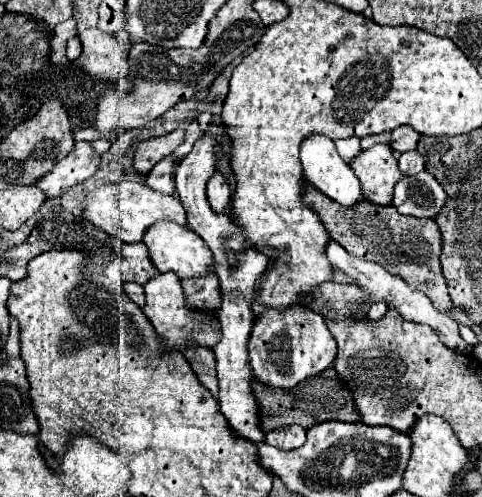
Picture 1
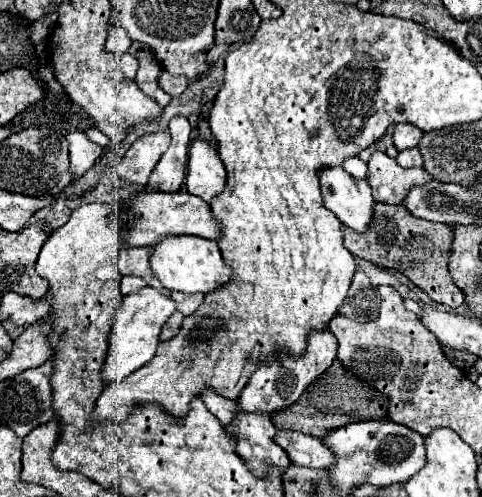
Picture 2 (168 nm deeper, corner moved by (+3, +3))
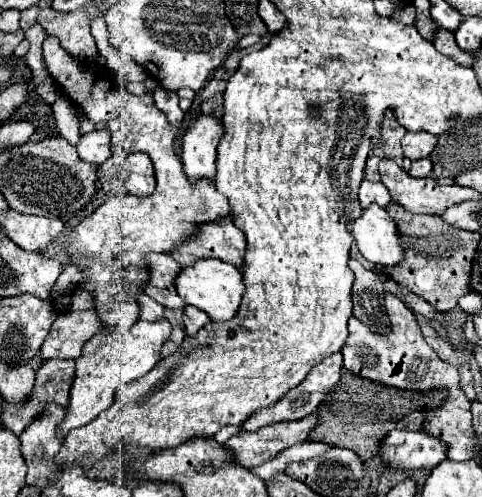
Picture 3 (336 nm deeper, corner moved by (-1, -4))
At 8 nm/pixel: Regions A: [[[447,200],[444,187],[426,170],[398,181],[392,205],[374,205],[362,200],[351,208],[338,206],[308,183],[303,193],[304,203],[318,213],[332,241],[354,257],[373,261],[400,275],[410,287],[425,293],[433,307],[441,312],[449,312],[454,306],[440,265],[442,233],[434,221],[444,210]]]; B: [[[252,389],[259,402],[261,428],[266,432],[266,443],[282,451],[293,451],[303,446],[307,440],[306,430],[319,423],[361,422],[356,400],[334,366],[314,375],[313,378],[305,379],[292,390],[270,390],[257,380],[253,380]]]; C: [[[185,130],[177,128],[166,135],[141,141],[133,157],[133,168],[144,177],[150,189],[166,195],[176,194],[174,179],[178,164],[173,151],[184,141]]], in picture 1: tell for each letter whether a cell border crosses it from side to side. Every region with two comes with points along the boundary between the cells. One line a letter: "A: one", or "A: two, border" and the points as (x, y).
A: two, border (392, 203), (392, 206), (400, 214), (431, 218), (433, 220)
B: two, border (306, 429), (293, 423), (266, 432)
C: two, border (172, 154), (164, 156), (144, 178)

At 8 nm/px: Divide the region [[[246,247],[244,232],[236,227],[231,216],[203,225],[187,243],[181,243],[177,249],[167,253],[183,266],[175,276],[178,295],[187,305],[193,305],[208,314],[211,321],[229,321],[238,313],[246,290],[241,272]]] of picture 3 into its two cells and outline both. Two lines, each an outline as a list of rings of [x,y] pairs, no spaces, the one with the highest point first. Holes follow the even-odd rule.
[[[231,216],[203,225],[197,235],[177,249],[167,253],[182,266],[190,266],[201,259],[219,259],[241,269],[247,242],[244,232],[236,227]]]
[[[213,258],[201,259],[190,266],[183,266],[175,276],[175,286],[176,292],[187,305],[193,305],[204,311],[214,322],[229,321],[236,316],[246,290],[241,269],[237,269],[231,263]]]

